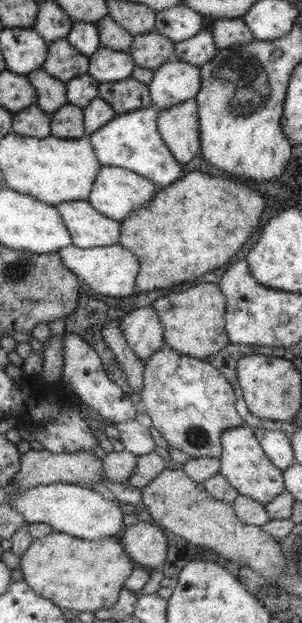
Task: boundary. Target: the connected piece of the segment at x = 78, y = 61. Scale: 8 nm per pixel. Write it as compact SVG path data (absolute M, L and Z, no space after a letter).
M67 38L49 42L48 49L42 69L53 78L66 83L89 70L90 58L80 53Z

